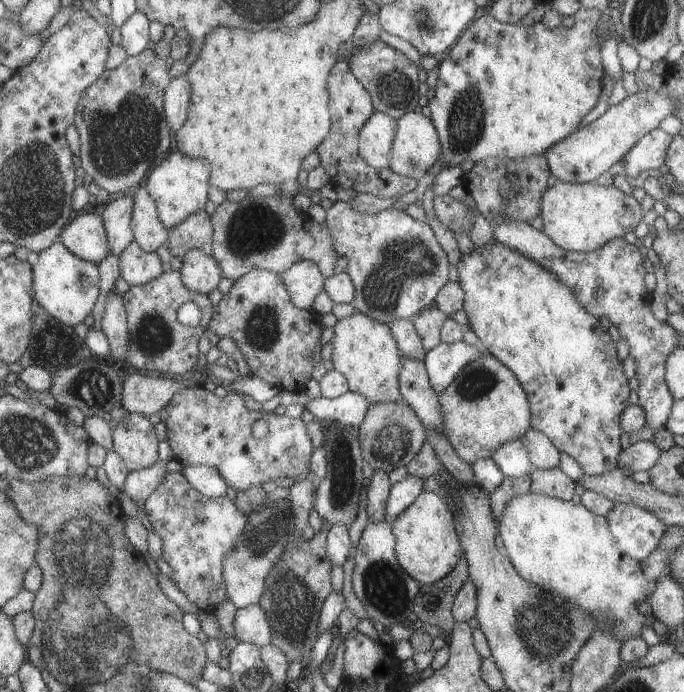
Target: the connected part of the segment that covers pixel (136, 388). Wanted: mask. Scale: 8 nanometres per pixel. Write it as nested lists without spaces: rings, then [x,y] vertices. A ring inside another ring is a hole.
[[[132,374],[123,379],[121,405],[128,413],[154,414],[167,406],[176,392],[185,386],[184,379]]]

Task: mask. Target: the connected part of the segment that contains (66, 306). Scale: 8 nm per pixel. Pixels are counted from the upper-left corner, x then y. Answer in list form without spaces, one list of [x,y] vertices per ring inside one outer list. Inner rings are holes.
[[[61,242],[38,253],[34,266],[34,296],[36,302],[60,322],[60,325],[75,328],[94,308],[100,296],[100,274],[98,266],[90,260],[82,260]]]

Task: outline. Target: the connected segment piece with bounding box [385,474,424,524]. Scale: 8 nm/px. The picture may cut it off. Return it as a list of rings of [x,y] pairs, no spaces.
[[[410,474],[393,484],[390,498],[387,502],[385,521],[394,524],[396,518],[398,518],[402,512],[406,512],[408,506],[412,506],[412,503],[424,490],[422,486],[424,486],[424,479]]]

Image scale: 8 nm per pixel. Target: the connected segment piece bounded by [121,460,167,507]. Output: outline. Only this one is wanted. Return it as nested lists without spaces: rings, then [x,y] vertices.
[[[157,460],[156,464],[153,464],[150,468],[129,471],[121,491],[138,504],[138,506],[143,507],[146,498],[164,480],[166,472],[166,462],[162,460]]]

